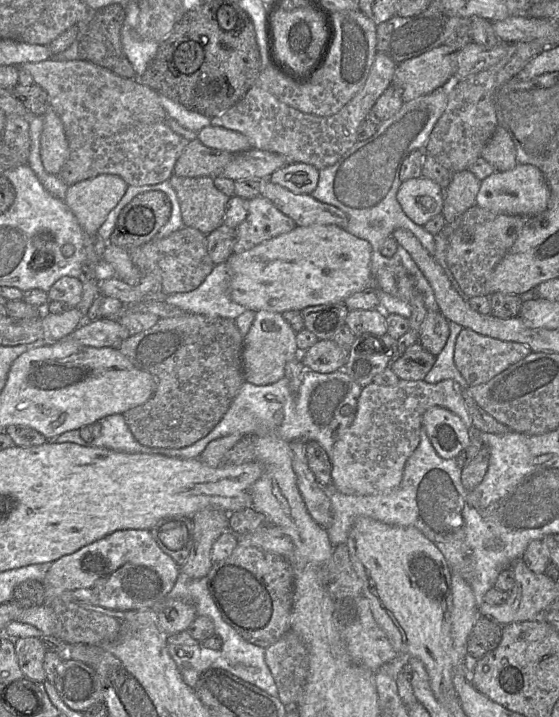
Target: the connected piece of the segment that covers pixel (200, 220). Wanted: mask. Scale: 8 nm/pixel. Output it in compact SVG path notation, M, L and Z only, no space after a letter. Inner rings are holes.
M173 174L168 181L177 194L185 226L207 235L223 224L230 197L214 186L212 177Z

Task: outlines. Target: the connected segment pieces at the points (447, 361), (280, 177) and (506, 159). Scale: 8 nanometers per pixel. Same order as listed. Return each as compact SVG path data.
M449 322L449 337L442 351L436 355L436 361L431 370L423 379L425 382L434 384L442 380L452 379L456 381L462 389L468 389L470 387L454 363L455 343L462 329L463 327L459 324Z
M289 163L274 171L268 179L294 194L310 194L317 186L319 170L306 163Z
M498 124L480 157L489 162L496 172L509 171L516 166L515 146L506 129Z

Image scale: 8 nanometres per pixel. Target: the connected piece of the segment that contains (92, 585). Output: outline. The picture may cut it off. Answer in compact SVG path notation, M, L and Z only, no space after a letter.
M119 530L53 562L42 582L44 603L58 596L74 596L78 602L111 610L155 609L172 590L180 573L180 566L161 550L149 530Z

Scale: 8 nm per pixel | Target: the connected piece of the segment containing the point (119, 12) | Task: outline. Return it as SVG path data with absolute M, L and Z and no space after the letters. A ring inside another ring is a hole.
M114 3L92 11L86 31L79 40L81 57L123 78L135 78L134 69L121 45L125 20L123 6Z

